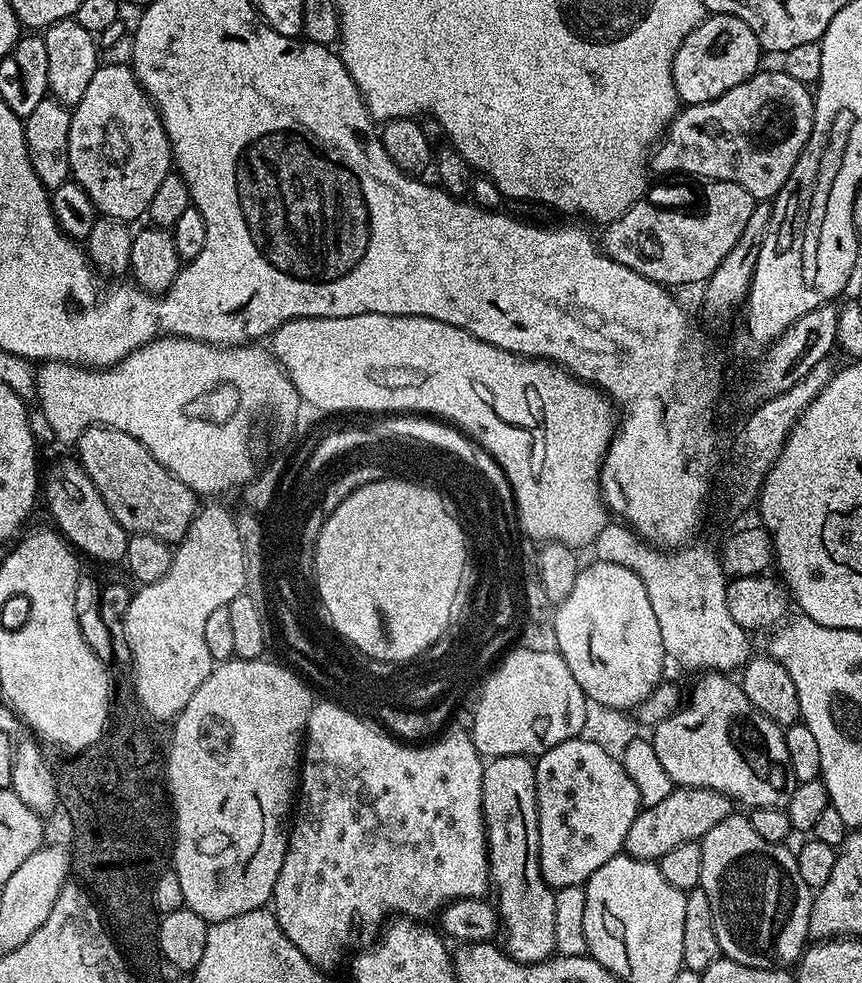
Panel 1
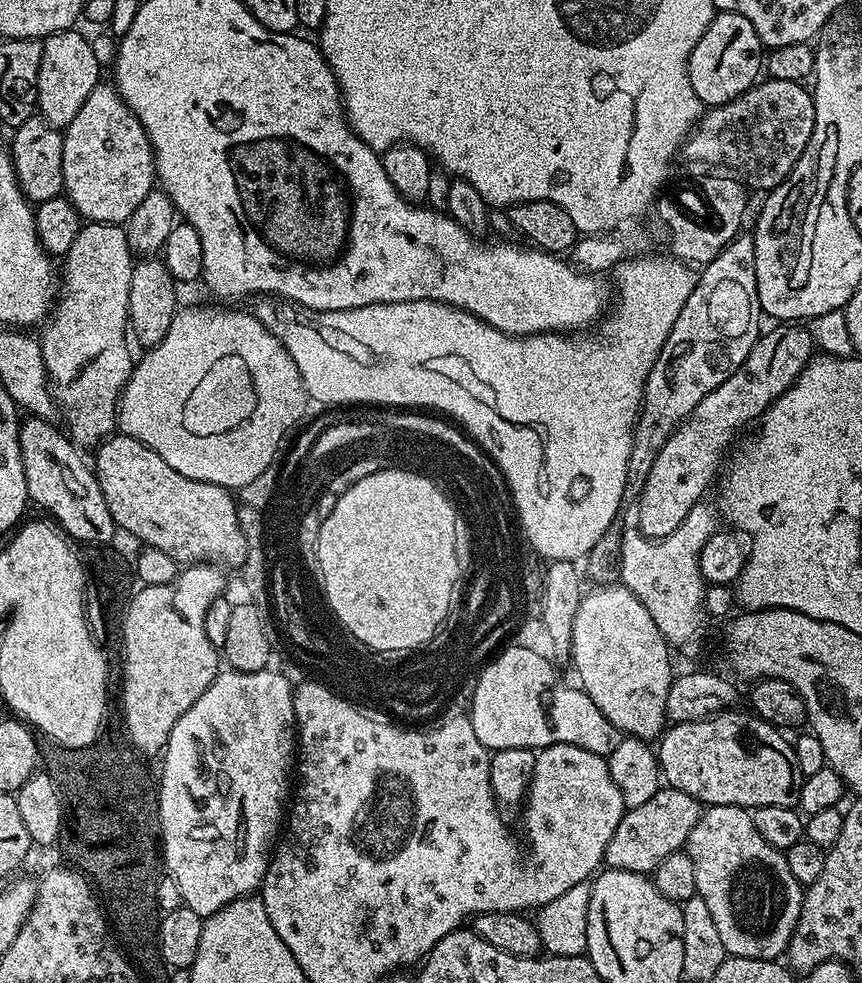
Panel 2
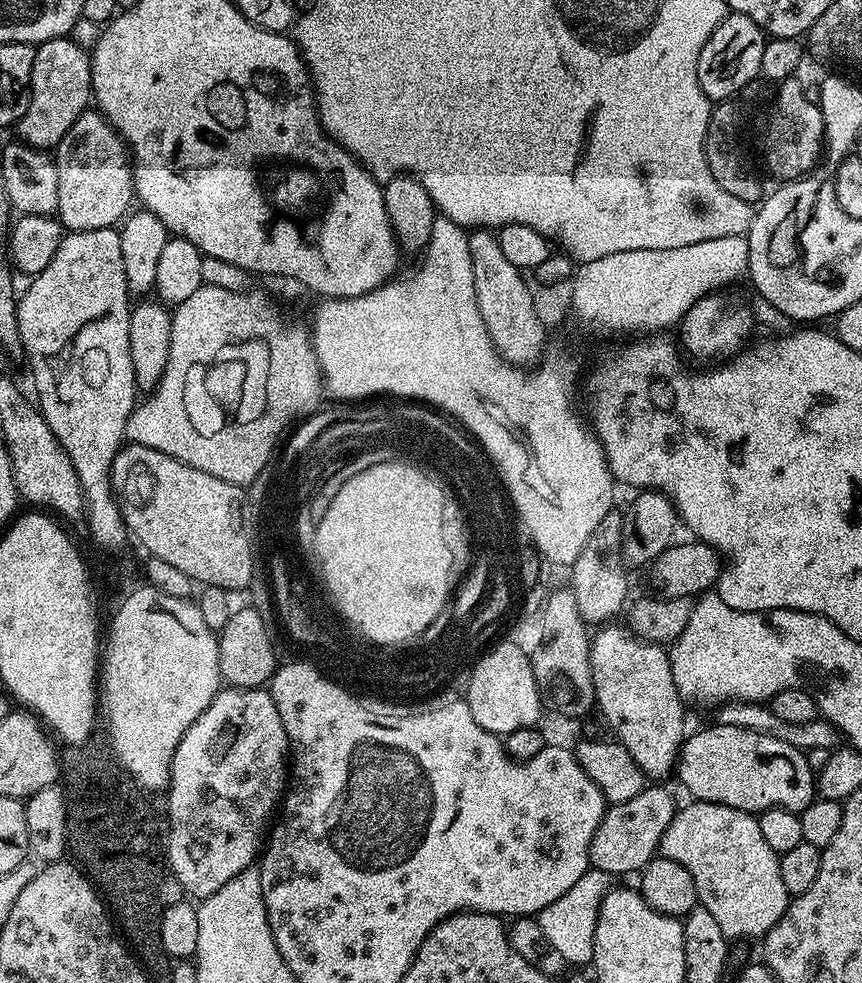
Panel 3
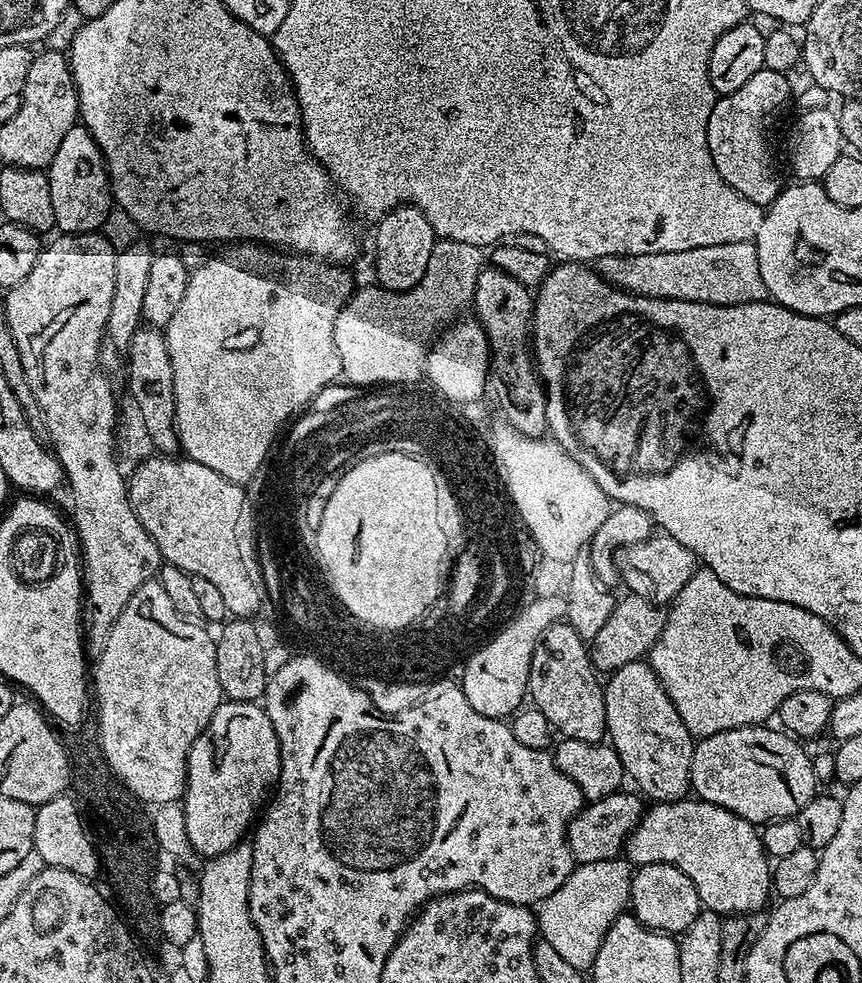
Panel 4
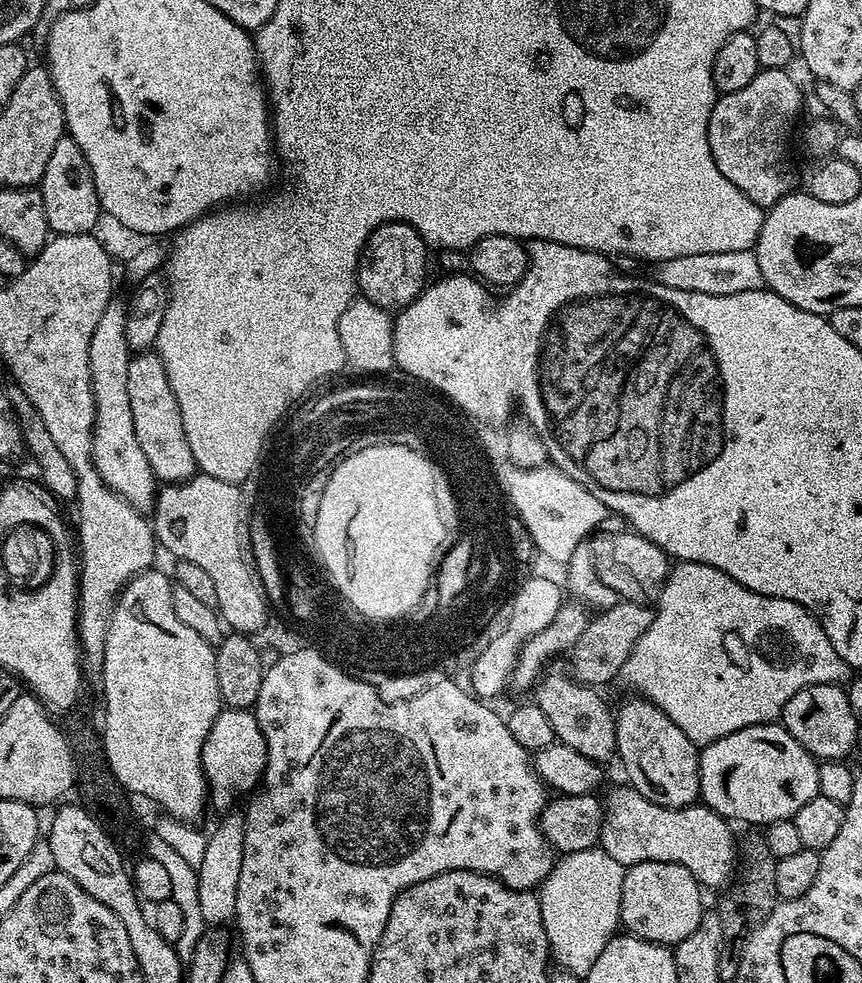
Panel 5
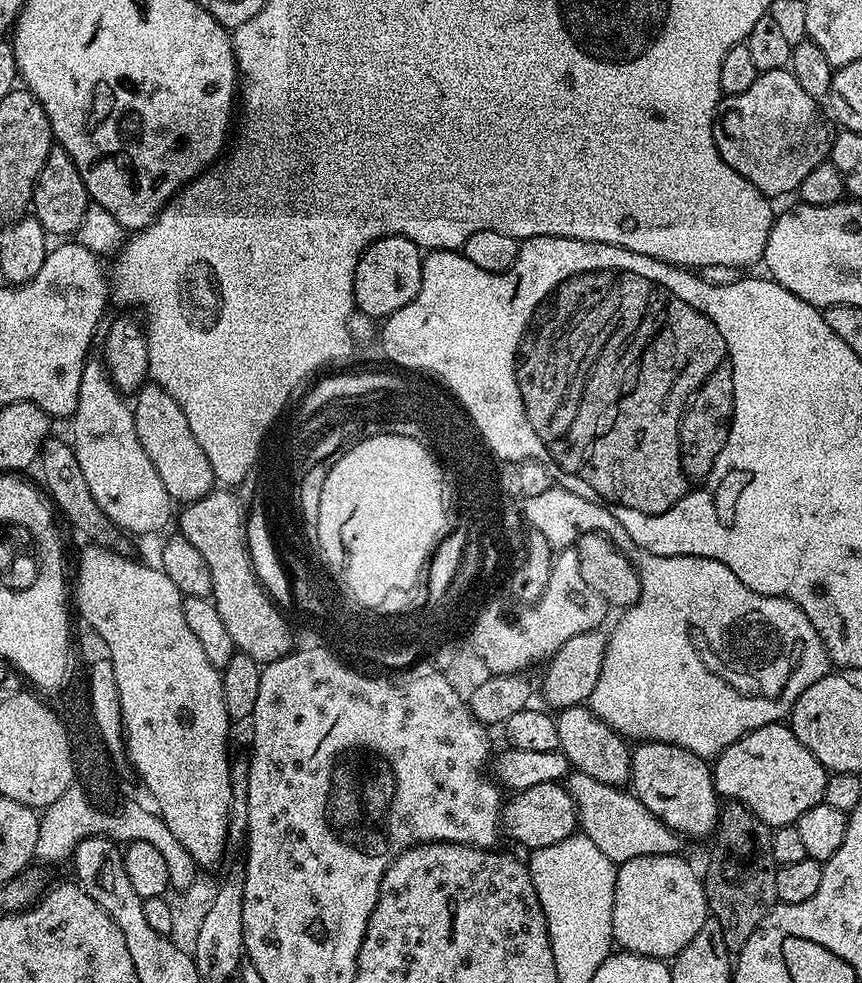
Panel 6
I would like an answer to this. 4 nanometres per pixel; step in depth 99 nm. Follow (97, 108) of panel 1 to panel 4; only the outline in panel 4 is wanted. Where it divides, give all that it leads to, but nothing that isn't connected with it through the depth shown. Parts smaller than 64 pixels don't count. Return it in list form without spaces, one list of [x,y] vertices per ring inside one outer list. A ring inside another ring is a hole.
[[[77,126],[66,133],[46,175],[50,182],[50,202],[54,205],[54,222],[61,233],[79,234],[103,229],[104,219],[108,211],[113,211],[114,201],[104,156],[87,128]]]

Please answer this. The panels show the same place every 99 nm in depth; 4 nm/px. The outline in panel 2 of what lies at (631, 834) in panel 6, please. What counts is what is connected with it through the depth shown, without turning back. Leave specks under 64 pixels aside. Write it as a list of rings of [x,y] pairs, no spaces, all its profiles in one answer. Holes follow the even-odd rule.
[[[733,804],[705,807],[694,830],[690,830],[686,851],[690,862],[694,862],[696,895],[702,898],[702,902],[706,902],[714,917],[725,953],[738,958],[779,961],[787,953],[790,938],[798,926],[806,888],[798,882],[798,878],[794,878],[784,853],[758,835],[751,811]]]

